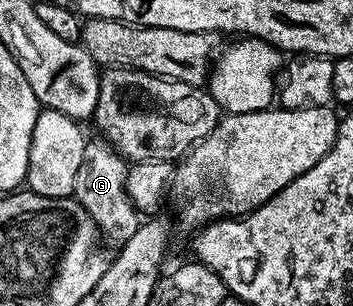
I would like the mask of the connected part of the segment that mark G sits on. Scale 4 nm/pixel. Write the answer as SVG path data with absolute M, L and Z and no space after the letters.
M87 140L84 160L80 163L80 171L76 171L76 187L72 196L82 204L84 211L92 215L92 219L98 225L99 234L107 242L110 240L121 243L132 239L140 224L140 214L131 203L126 190L128 162L105 140L97 140Z

